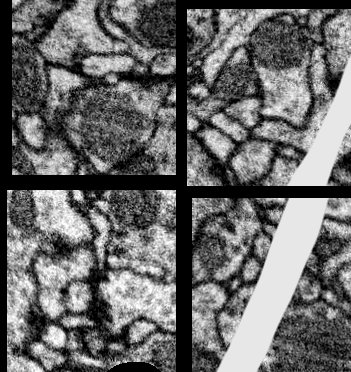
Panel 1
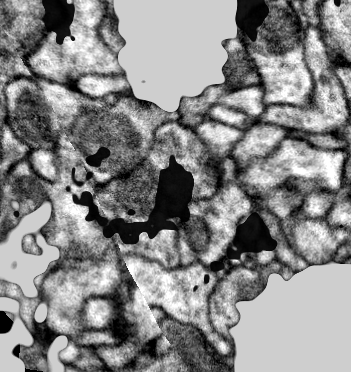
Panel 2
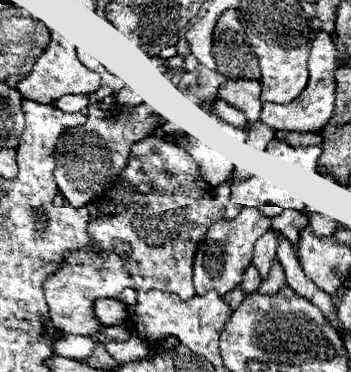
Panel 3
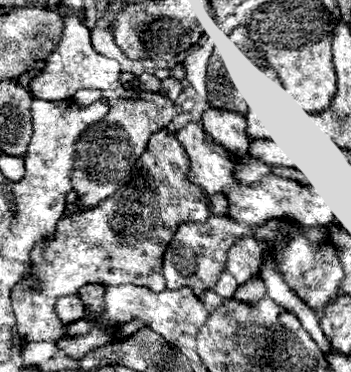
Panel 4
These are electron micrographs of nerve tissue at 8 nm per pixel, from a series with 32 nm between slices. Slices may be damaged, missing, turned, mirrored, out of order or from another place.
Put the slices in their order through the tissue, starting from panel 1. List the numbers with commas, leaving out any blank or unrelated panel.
1, 2, 3, 4

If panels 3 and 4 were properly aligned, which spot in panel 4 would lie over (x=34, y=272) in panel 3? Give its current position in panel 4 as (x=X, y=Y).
(x=4, y=274)

